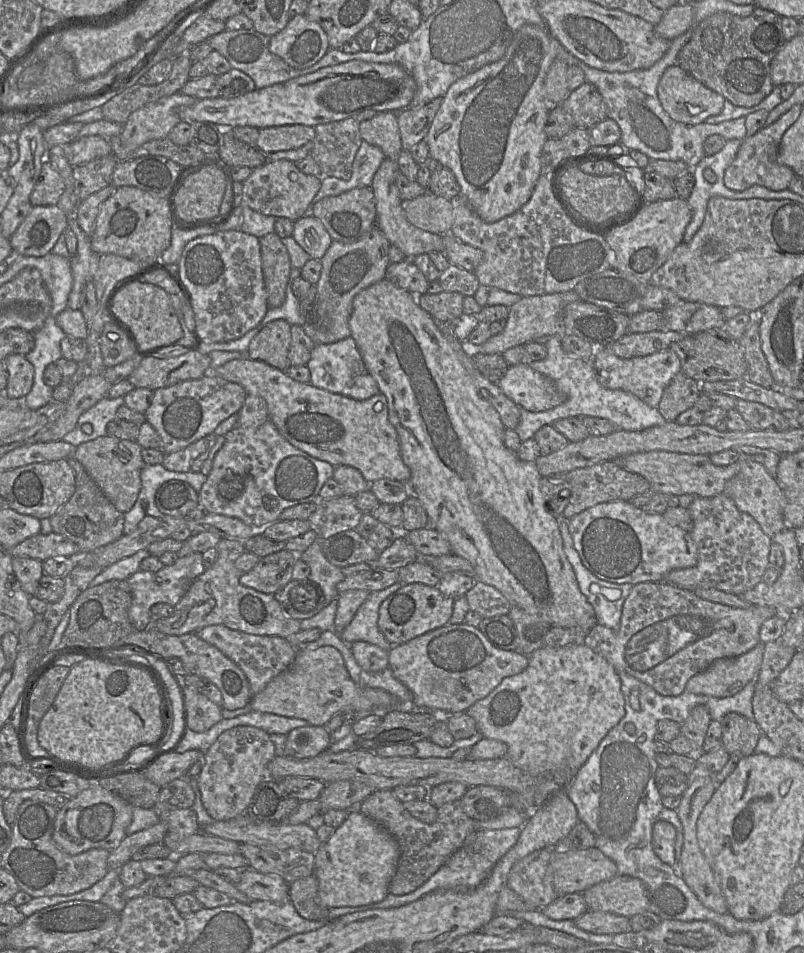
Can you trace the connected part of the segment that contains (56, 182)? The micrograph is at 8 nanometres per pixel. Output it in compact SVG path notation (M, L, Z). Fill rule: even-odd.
M44 161L41 172L30 195L32 206L57 205L65 191L65 184L60 174L50 162Z

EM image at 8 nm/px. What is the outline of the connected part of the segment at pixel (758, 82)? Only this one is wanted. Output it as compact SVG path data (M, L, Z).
M757 7L748 17L717 12L696 27L692 21L691 29L690 40L678 54L678 65L690 76L740 107L758 105L771 93L771 63L786 42L781 16Z

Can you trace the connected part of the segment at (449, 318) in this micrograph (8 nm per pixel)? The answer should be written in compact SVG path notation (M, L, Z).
M458 292L417 296L418 305L441 324L449 324L463 314L463 300L464 296Z

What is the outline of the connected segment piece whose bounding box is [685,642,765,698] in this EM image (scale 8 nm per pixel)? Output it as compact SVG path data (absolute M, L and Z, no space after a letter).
M761 642L740 656L714 661L706 670L689 679L685 691L716 698L735 695L757 676L763 659L764 644Z

